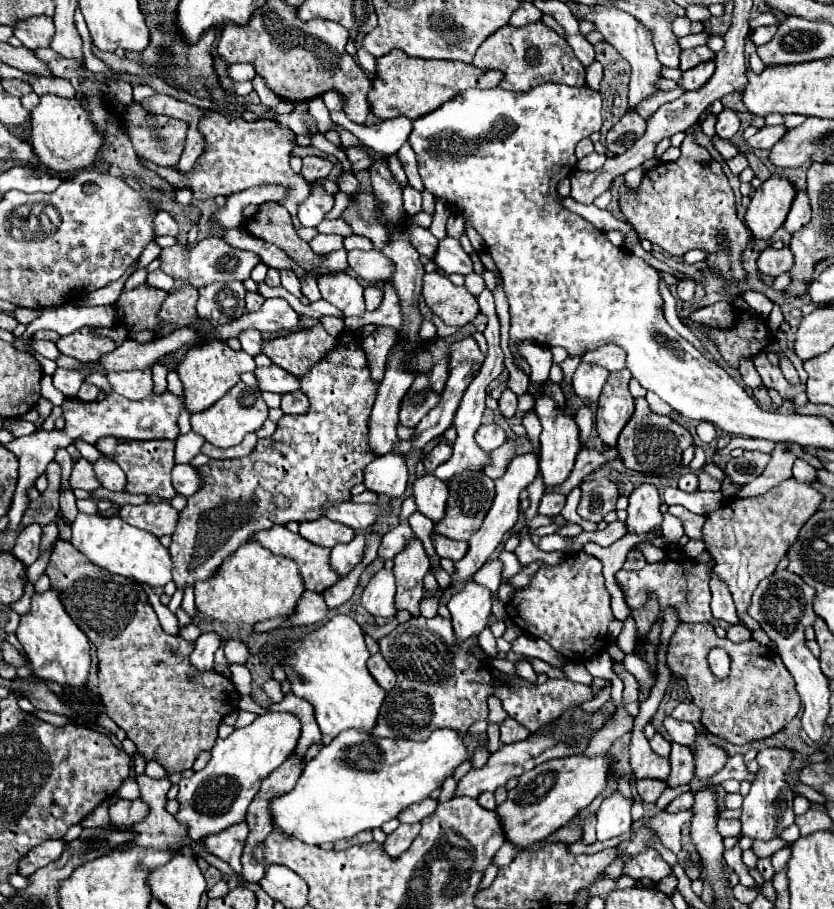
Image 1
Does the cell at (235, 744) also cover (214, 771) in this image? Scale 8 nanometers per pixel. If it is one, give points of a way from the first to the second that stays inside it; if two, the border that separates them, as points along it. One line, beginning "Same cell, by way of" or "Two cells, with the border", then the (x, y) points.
Same cell, by way of (229, 758)

